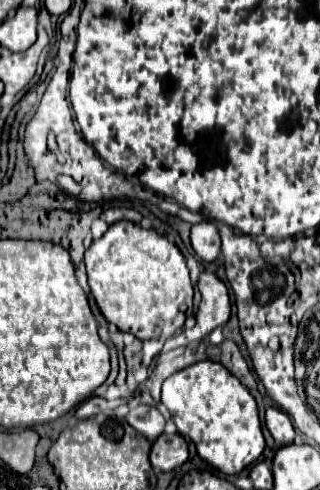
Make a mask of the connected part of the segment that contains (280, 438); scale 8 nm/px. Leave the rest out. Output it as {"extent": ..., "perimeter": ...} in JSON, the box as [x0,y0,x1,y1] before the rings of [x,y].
{"extent":[265,408,295,446],"perimeter":[[[267,408],[267,412],[265,412],[265,424],[267,424],[271,436],[275,438],[275,442],[279,446],[287,446],[287,444],[293,442],[295,428],[293,428],[289,416],[283,410],[279,410],[279,408]]]}

